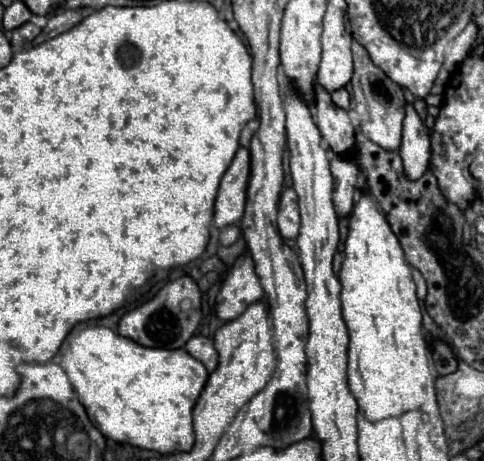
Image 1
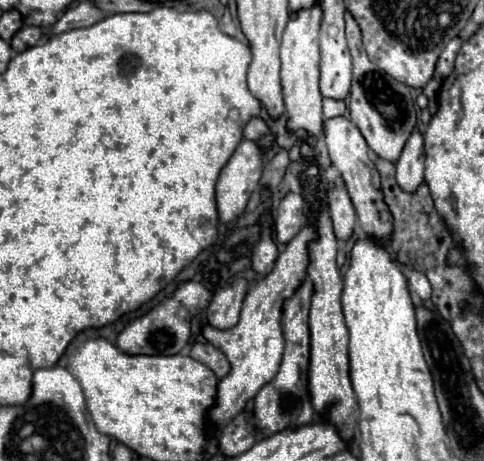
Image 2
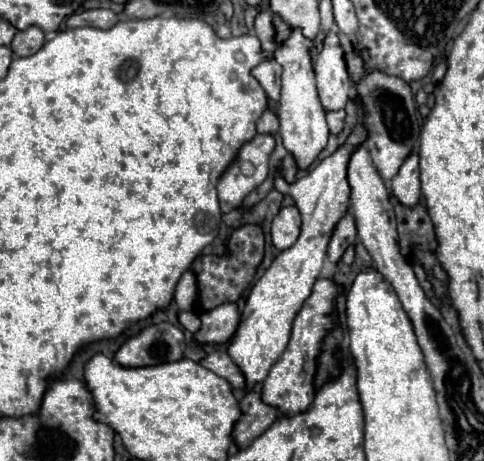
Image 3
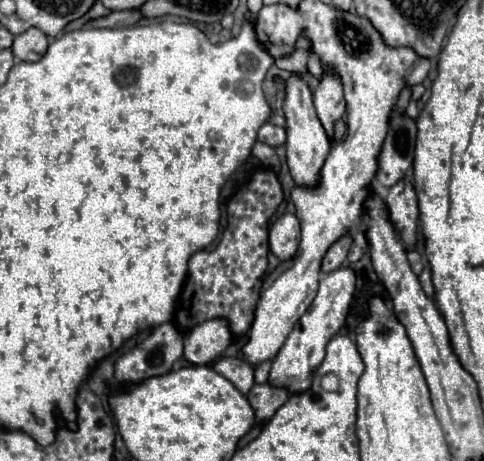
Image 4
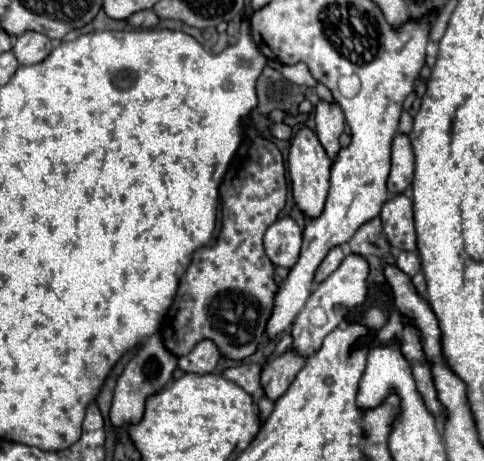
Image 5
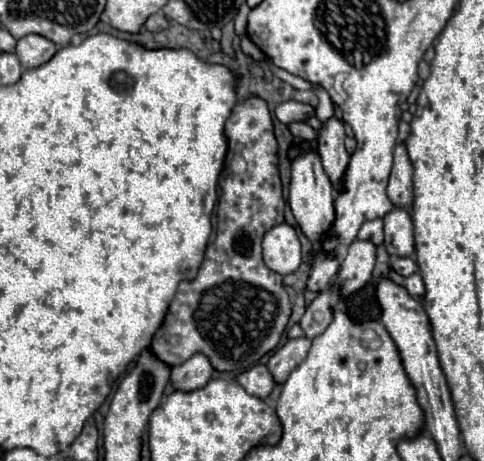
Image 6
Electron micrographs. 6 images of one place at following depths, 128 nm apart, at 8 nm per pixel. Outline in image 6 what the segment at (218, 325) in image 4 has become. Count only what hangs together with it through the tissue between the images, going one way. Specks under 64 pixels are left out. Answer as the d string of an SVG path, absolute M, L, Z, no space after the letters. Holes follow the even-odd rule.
M204 354L188 358L184 364L172 368L172 384L176 390L196 390L202 388L214 374L210 360Z

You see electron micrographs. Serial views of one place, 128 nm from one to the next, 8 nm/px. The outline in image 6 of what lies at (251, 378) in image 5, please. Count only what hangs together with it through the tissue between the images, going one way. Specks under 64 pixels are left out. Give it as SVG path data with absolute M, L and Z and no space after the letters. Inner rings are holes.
M256 364L252 366L250 370L242 372L238 378L238 384L252 396L256 398L268 398L268 394L272 392L274 388L274 380L272 380L272 374L268 372L268 368L264 364Z

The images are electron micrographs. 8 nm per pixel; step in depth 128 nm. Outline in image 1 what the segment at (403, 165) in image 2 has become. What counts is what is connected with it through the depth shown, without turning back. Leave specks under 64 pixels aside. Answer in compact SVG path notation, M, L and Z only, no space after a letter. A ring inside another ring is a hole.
M406 104L400 156L404 160L404 172L410 180L418 180L428 170L430 134L412 104Z

